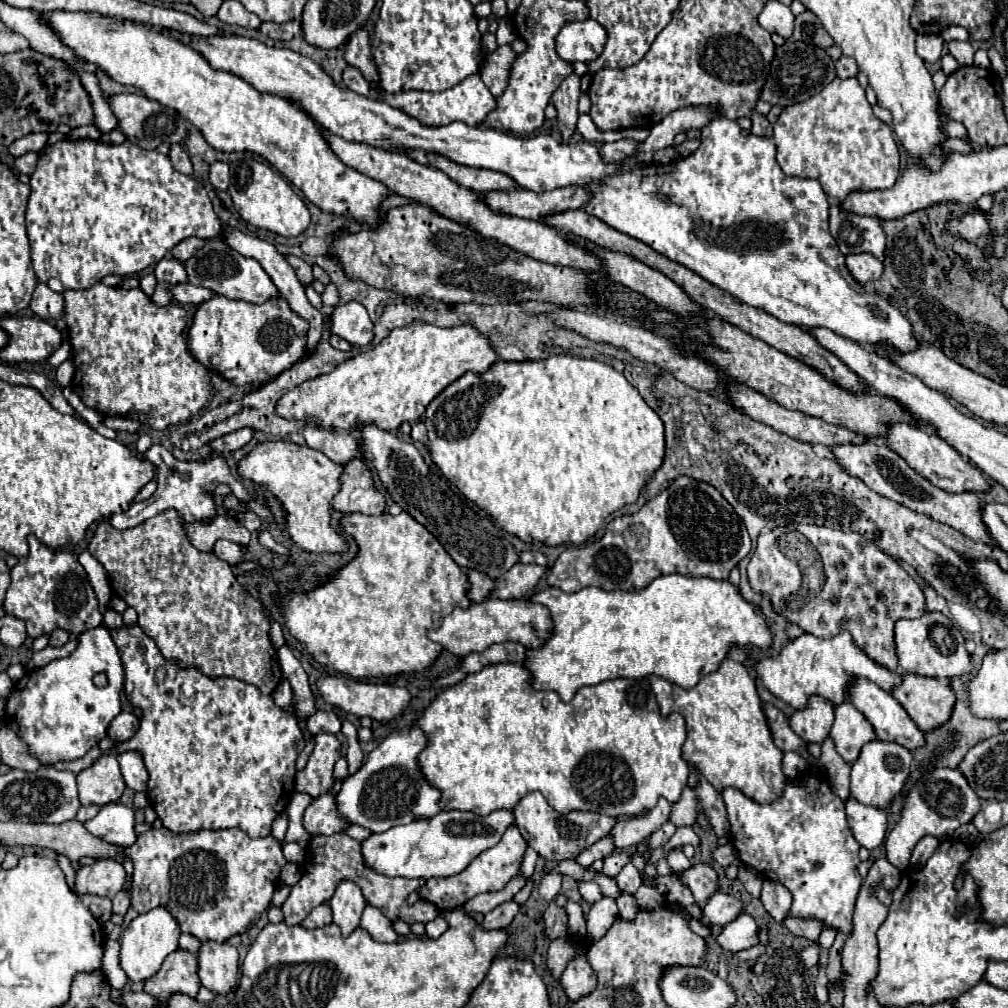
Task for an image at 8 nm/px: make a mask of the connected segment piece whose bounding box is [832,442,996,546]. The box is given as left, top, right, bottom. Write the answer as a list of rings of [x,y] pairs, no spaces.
[[[872,442],[854,446],[854,444],[842,444],[842,446],[834,446],[832,448],[838,464],[852,476],[860,478],[868,488],[872,488],[874,492],[878,492],[880,496],[894,500],[906,508],[910,508],[912,512],[930,516],[936,522],[948,524],[954,530],[962,532],[966,538],[976,540],[976,542],[984,542],[990,546],[996,546],[996,542],[992,540],[984,520],[982,520],[982,508],[984,502],[978,498],[978,494],[974,492],[958,492],[958,494],[948,494],[940,488],[936,488],[934,484],[930,484],[930,480],[926,480],[924,476],[920,476],[914,468],[910,468],[896,452],[892,452],[888,446],[876,446]]]

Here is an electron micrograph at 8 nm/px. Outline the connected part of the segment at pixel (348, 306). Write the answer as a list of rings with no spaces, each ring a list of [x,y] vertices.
[[[346,302],[336,306],[330,316],[330,330],[352,346],[366,346],[374,338],[368,312],[358,302]]]

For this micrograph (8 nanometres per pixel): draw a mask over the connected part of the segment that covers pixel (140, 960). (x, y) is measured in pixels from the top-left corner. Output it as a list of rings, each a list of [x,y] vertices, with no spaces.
[[[152,908],[146,914],[136,916],[130,926],[122,932],[122,948],[120,948],[120,962],[122,962],[122,970],[126,972],[126,976],[132,982],[142,982],[152,978],[164,958],[174,952],[178,948],[178,936],[180,936],[180,928],[176,924],[176,920],[172,920],[172,914],[166,908]]]

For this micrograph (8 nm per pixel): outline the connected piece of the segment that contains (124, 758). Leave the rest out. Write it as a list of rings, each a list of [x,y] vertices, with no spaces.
[[[124,752],[118,756],[122,776],[128,788],[134,792],[146,792],[148,790],[148,772],[144,768],[144,762],[140,760],[138,752]]]

